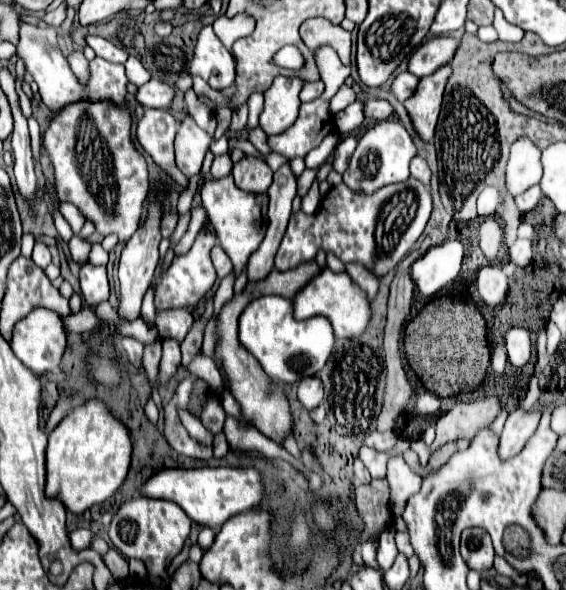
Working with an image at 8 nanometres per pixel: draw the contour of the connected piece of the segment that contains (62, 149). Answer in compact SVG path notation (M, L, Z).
M85 100L85 102L67 104L67 108L61 108L53 116L49 128L43 134L43 148L53 166L55 190L57 190L59 202L71 202L73 206L79 208L85 220L93 222L95 230L101 236L117 234L121 242L127 242L135 234L143 214L145 200L147 200L147 190L149 190L147 162L145 162L145 156L133 144L131 124L133 124L131 112L125 106L91 104L89 100Z

